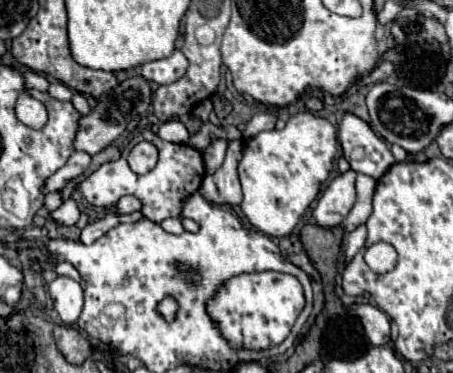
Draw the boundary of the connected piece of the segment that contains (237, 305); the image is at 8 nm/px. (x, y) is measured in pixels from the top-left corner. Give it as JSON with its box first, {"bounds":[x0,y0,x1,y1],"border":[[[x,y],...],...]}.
{"bounds":[207,272,303,350],"border":[[[255,272],[239,274],[237,278],[225,282],[225,286],[221,286],[221,290],[217,290],[217,294],[209,300],[207,310],[209,318],[217,322],[217,330],[221,330],[221,336],[235,350],[269,350],[289,336],[289,330],[303,306],[303,288],[297,278],[279,272]]]}

